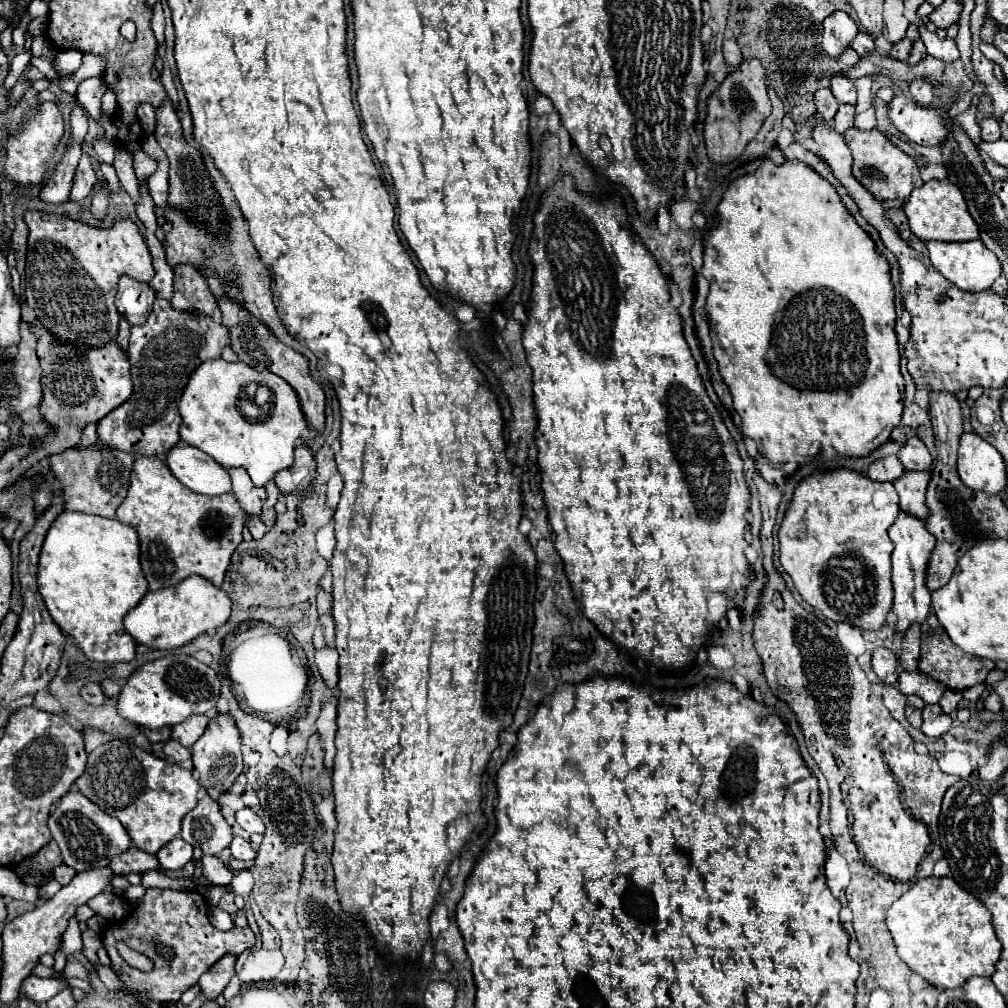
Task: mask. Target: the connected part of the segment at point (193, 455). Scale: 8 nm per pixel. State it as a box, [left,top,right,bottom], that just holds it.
[166,447,232,495]

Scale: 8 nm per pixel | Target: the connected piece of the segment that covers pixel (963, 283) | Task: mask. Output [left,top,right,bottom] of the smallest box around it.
[928,239,1002,291]

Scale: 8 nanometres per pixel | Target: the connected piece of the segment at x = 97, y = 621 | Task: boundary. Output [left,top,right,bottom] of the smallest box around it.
[38,511,148,663]

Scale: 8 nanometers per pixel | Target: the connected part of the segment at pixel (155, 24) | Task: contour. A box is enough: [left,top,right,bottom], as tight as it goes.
[152,3,164,45]

